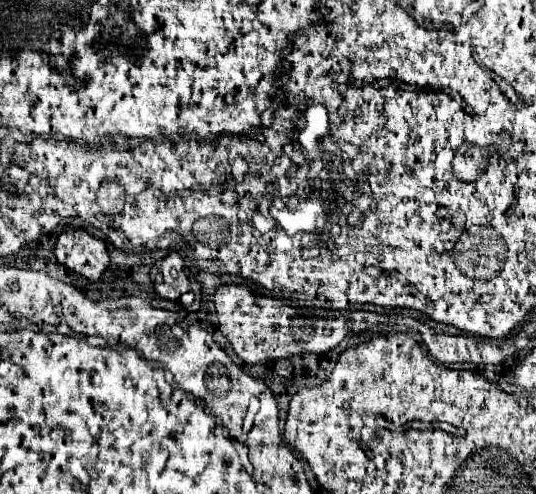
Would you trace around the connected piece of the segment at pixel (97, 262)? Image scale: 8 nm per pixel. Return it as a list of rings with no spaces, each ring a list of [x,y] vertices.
[[[63,233],[55,247],[57,261],[67,269],[97,281],[109,267],[107,245],[89,233]]]

